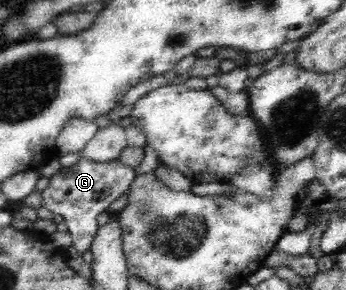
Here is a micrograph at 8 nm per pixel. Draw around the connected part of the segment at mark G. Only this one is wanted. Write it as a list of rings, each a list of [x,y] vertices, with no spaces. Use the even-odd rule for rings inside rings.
[[[87,158],[73,160],[69,167],[61,167],[57,174],[49,177],[49,185],[42,194],[42,206],[53,214],[60,214],[72,236],[72,245],[81,255],[90,250],[99,223],[97,216],[108,210],[108,206],[121,198],[135,182],[136,169],[125,164],[122,159],[106,163],[91,161]]]

